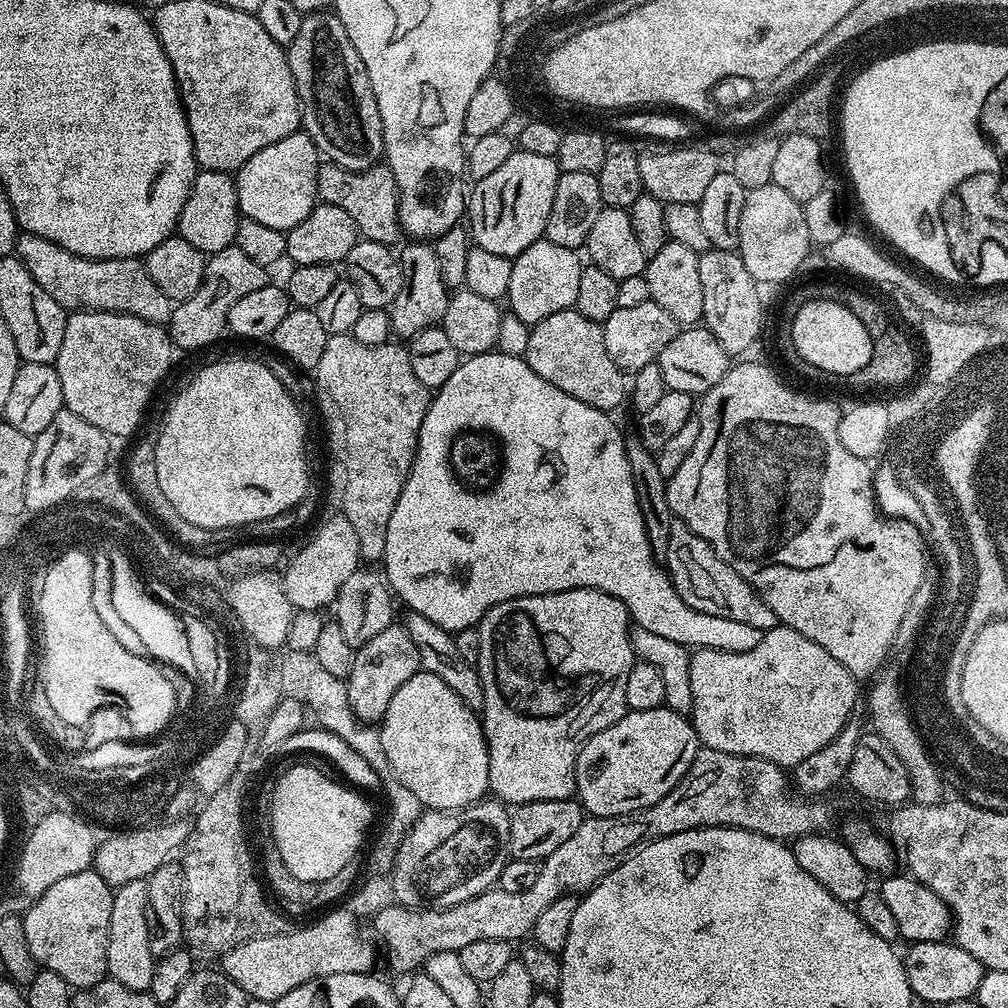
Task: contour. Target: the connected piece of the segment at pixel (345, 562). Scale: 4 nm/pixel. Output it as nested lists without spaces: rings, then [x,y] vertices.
[[[339,514],[332,517],[313,534],[308,545],[283,569],[282,579],[286,598],[296,610],[324,610],[336,599],[338,590],[350,574],[361,567],[360,551],[358,550],[358,537],[354,534],[354,526],[346,522],[346,518]]]

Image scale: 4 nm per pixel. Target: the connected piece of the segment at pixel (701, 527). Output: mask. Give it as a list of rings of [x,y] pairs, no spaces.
[[[733,363],[728,369],[728,373],[722,378],[722,382],[718,382],[718,386],[714,386],[710,391],[703,393],[701,402],[698,404],[698,419],[700,429],[698,430],[698,442],[694,442],[694,450],[690,450],[690,454],[686,454],[686,458],[682,462],[682,466],[678,466],[678,471],[673,476],[667,477],[668,485],[668,501],[670,502],[670,510],[675,519],[686,522],[686,526],[698,538],[702,538],[712,547],[714,554],[718,554],[718,558],[722,558],[722,562],[726,562],[729,566],[739,574],[745,582],[753,588],[762,598],[762,602],[766,602],[766,606],[770,606],[770,610],[774,610],[777,621],[783,627],[790,630],[798,630],[798,634],[802,634],[806,638],[810,638],[810,642],[818,642],[818,646],[822,646],[822,650],[826,650],[830,654],[830,658],[838,658],[838,662],[842,662],[842,666],[846,666],[846,670],[850,670],[850,674],[855,676],[857,681],[864,682],[867,676],[875,677],[877,673],[885,667],[884,659],[888,656],[888,651],[894,648],[896,644],[896,635],[898,634],[898,626],[902,626],[902,617],[906,615],[906,606],[910,606],[910,598],[914,598],[914,594],[918,594],[918,590],[925,587],[924,571],[928,568],[928,560],[924,557],[924,548],[926,552],[926,539],[924,533],[918,531],[910,522],[905,520],[893,520],[891,518],[882,518],[882,513],[876,506],[876,495],[872,489],[873,465],[869,461],[858,458],[854,454],[850,454],[850,450],[846,450],[846,446],[842,446],[842,442],[838,438],[838,422],[842,415],[841,409],[836,409],[836,404],[832,400],[815,400],[812,396],[803,396],[800,392],[795,392],[792,388],[780,384],[780,380],[767,368],[764,364],[736,364]]]

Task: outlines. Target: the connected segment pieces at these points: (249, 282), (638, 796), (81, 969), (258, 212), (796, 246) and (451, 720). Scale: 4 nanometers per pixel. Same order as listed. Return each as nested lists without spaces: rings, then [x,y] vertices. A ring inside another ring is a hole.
[[[238,247],[223,248],[211,253],[204,266],[204,277],[198,290],[190,298],[179,301],[172,309],[170,335],[173,345],[180,348],[204,348],[212,344],[225,331],[230,306],[239,302],[245,294],[262,290],[270,282],[269,269],[265,265],[253,262]]]
[[[668,707],[625,711],[618,722],[594,734],[576,759],[576,796],[588,816],[621,816],[654,806],[690,770],[698,751],[687,715]]]
[[[95,870],[54,882],[24,913],[27,945],[41,969],[58,974],[69,989],[89,988],[108,976],[106,942],[114,888]]]
[[[303,130],[278,138],[278,142],[270,142],[270,146],[258,150],[258,154],[234,174],[241,217],[274,226],[274,230],[287,234],[318,203],[316,179],[321,163],[320,153]]]
[[[773,183],[745,191],[738,253],[755,281],[765,286],[790,279],[806,264],[812,247],[801,201],[790,198],[790,194],[782,190],[782,186]]]
[[[423,670],[414,675],[402,686],[398,686],[398,694],[390,698],[390,706],[386,710],[379,725],[382,738],[382,750],[386,750],[386,758],[390,758],[390,766],[394,766],[394,774],[414,793],[414,798],[425,809],[434,812],[455,812],[458,808],[468,808],[477,800],[485,799],[488,787],[488,741],[484,739],[482,720],[477,713],[458,698],[442,678]]]

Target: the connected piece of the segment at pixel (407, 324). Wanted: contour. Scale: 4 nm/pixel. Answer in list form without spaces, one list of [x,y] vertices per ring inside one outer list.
[[[428,242],[406,244],[398,252],[404,279],[402,290],[398,290],[398,298],[394,298],[394,302],[386,310],[390,318],[392,336],[404,342],[411,340],[422,330],[437,327],[443,321],[450,295],[449,288],[442,282],[442,270],[438,270],[435,247]]]

